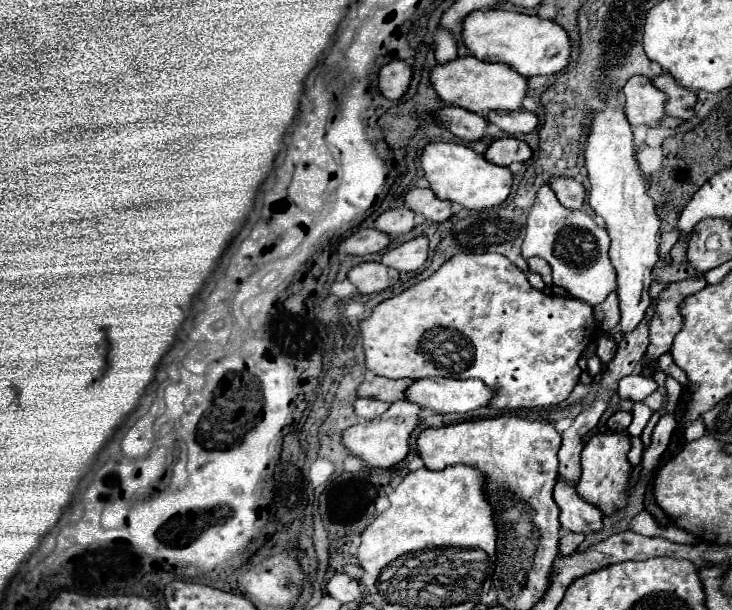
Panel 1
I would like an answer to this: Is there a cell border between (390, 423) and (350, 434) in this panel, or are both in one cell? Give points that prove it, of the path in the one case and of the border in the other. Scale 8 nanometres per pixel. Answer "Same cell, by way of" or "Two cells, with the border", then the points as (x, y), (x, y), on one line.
Same cell, by way of (370, 431)

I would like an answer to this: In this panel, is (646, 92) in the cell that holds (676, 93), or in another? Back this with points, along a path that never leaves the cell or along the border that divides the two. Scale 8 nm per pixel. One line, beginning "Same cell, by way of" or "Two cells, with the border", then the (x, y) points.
Two cells, with the border (652, 77), (654, 85), (658, 87), (660, 91), (666, 93), (666, 95), (668, 96), (666, 108), (667, 116)

